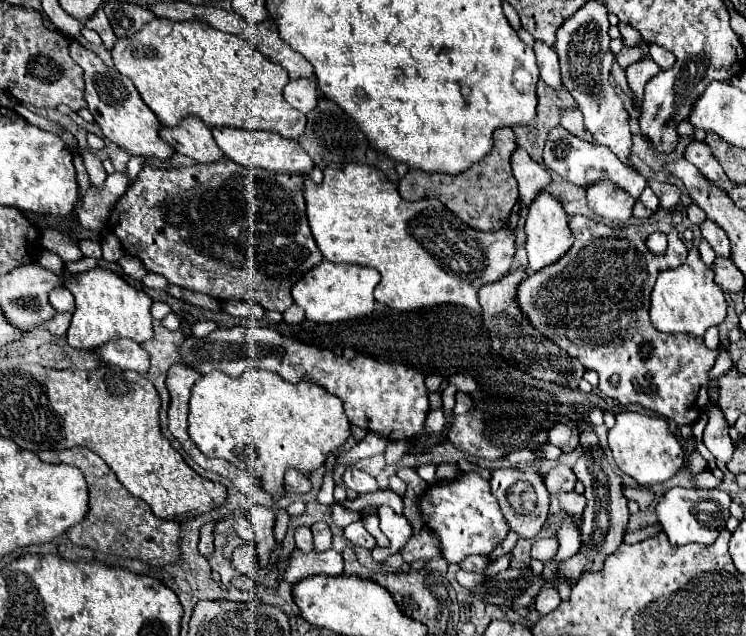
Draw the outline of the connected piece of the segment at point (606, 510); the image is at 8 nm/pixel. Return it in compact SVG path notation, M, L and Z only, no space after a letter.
M580 441L580 447L584 453L576 461L574 473L584 483L584 497L588 501L586 509L582 513L584 543L582 543L582 549L574 557L560 563L560 573L558 573L558 577L560 575L570 577L572 585L576 583L580 573L602 569L602 561L606 561L606 557L612 555L620 547L624 533L626 533L628 515L630 515L628 507L626 507L626 497L622 493L622 477L612 471L600 443L598 441Z

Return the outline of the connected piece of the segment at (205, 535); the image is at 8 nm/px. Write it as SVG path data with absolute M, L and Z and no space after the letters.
M208 523L208 525L204 525L202 529L200 529L200 543L198 543L198 551L206 557L206 555L210 555L212 553L212 549L214 549L214 545L212 545L212 531L214 531L214 525L216 523Z

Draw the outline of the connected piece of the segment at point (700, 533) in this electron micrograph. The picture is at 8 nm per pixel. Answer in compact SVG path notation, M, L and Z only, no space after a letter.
M672 487L668 489L656 503L654 511L662 531L668 535L670 545L686 545L686 543L704 543L710 545L724 529L730 507L730 495L722 489L684 489Z

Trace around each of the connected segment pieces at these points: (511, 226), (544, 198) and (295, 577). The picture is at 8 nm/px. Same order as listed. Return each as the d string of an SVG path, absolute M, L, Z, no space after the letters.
M356 163L326 167L322 185L314 185L306 177L304 197L310 229L324 259L332 263L358 263L378 269L382 281L378 283L378 291L374 291L374 297L378 303L384 303L390 309L412 311L452 303L464 305L480 313L476 297L478 289L486 283L494 283L500 277L504 277L510 271L516 253L514 241L522 201L514 205L512 215L510 219L506 219L506 225L502 225L502 229L496 229L494 233L482 233L478 229L466 227L464 221L458 221L458 217L454 217L454 213L450 213L436 197L428 197L422 201L406 201L400 197L398 187L390 183L380 169Z
M540 191L532 201L526 217L526 251L528 251L530 273L536 273L546 265L552 265L554 261L558 261L558 257L562 257L572 243L574 243L574 235L568 229L568 215L562 209L560 201L556 201L546 191Z
M294 547L288 559L288 567L282 575L282 579L290 585L296 581L302 581L312 575L340 575L344 571L344 561L341 553L334 549L322 551L322 553L304 553L302 549Z

